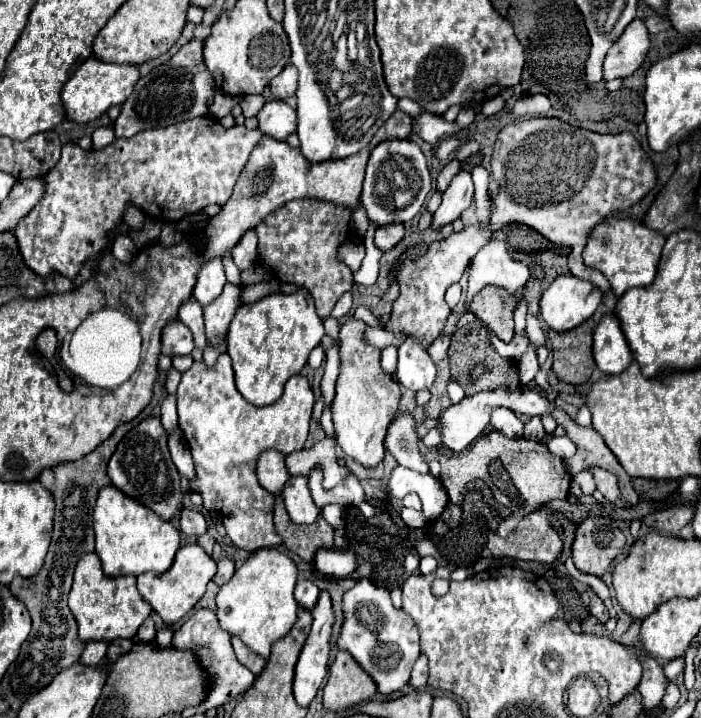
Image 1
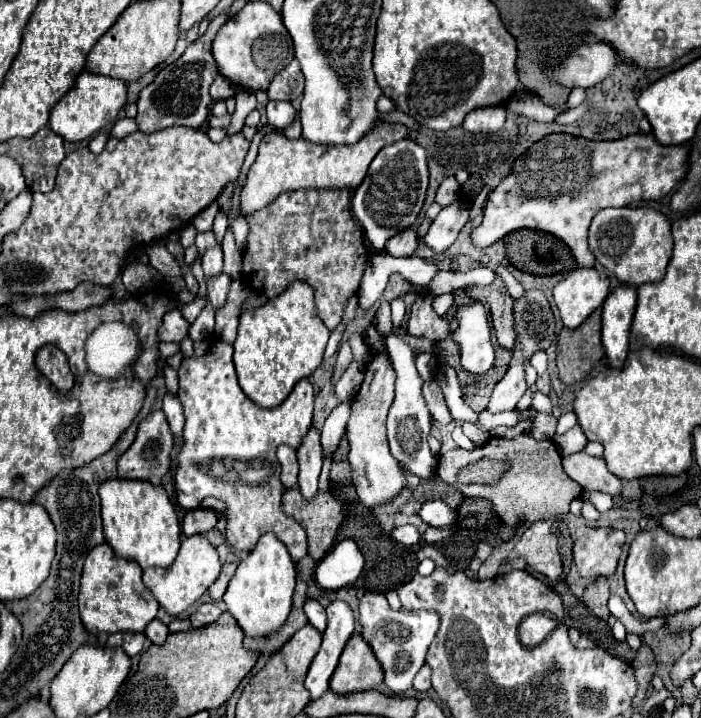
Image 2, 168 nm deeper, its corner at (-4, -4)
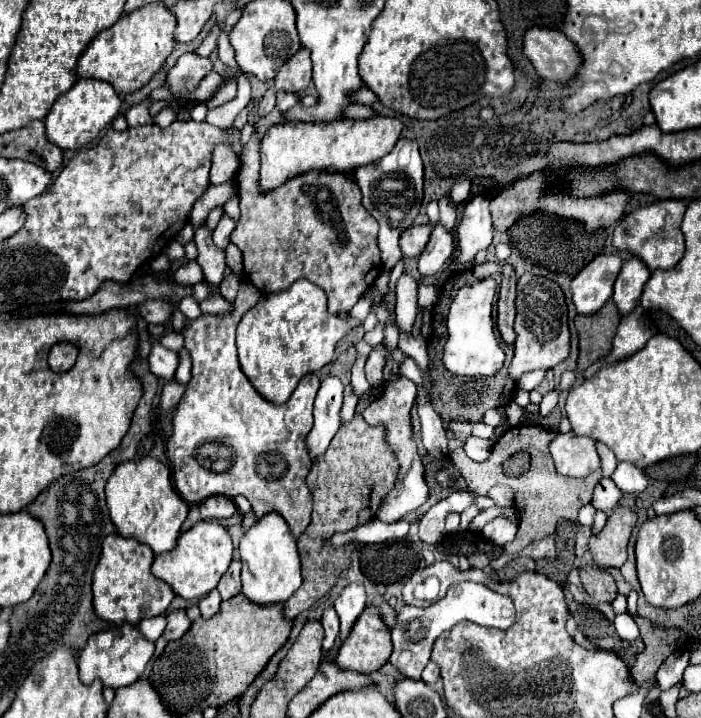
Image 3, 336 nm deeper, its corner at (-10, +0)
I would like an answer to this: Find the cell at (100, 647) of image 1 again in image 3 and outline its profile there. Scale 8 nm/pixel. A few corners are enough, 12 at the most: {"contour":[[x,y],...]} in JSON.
{"contour":[[165,614],[137,624],[145,640],[155,642],[163,634]]}

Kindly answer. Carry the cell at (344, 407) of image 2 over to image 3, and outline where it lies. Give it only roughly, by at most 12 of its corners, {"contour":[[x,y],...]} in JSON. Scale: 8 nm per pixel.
{"contour":[[357,358],[353,364],[351,386],[357,398],[369,392],[363,366],[365,358]]}

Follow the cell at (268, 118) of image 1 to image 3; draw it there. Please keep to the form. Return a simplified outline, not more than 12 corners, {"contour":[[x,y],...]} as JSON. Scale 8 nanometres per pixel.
{"contour":[[277,92],[277,110],[287,112],[299,104],[295,94]]}

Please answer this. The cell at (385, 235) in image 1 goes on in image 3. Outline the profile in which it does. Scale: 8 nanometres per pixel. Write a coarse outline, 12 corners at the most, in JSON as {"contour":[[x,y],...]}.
{"contour":[[433,224],[411,226],[399,246],[403,256],[419,256]]}

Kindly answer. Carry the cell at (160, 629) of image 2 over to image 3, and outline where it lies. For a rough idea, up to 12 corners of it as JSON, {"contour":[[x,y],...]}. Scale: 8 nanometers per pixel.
{"contour":[[185,610],[167,614],[165,640],[179,640],[191,626]]}

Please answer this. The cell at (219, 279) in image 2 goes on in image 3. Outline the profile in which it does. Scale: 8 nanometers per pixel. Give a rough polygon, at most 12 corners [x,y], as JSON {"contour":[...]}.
{"contour":[[207,226],[195,230],[197,264],[209,284],[221,284],[225,252],[211,244]]}

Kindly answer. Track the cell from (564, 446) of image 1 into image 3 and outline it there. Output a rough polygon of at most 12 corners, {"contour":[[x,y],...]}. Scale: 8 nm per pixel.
{"contour":[[617,462],[613,478],[625,494],[647,488],[645,472],[627,462]]}

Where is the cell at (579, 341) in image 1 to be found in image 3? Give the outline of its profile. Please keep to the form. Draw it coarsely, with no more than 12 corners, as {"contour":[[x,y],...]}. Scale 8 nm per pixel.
{"contour":[[613,300],[575,318],[579,372],[611,350],[621,316]]}

